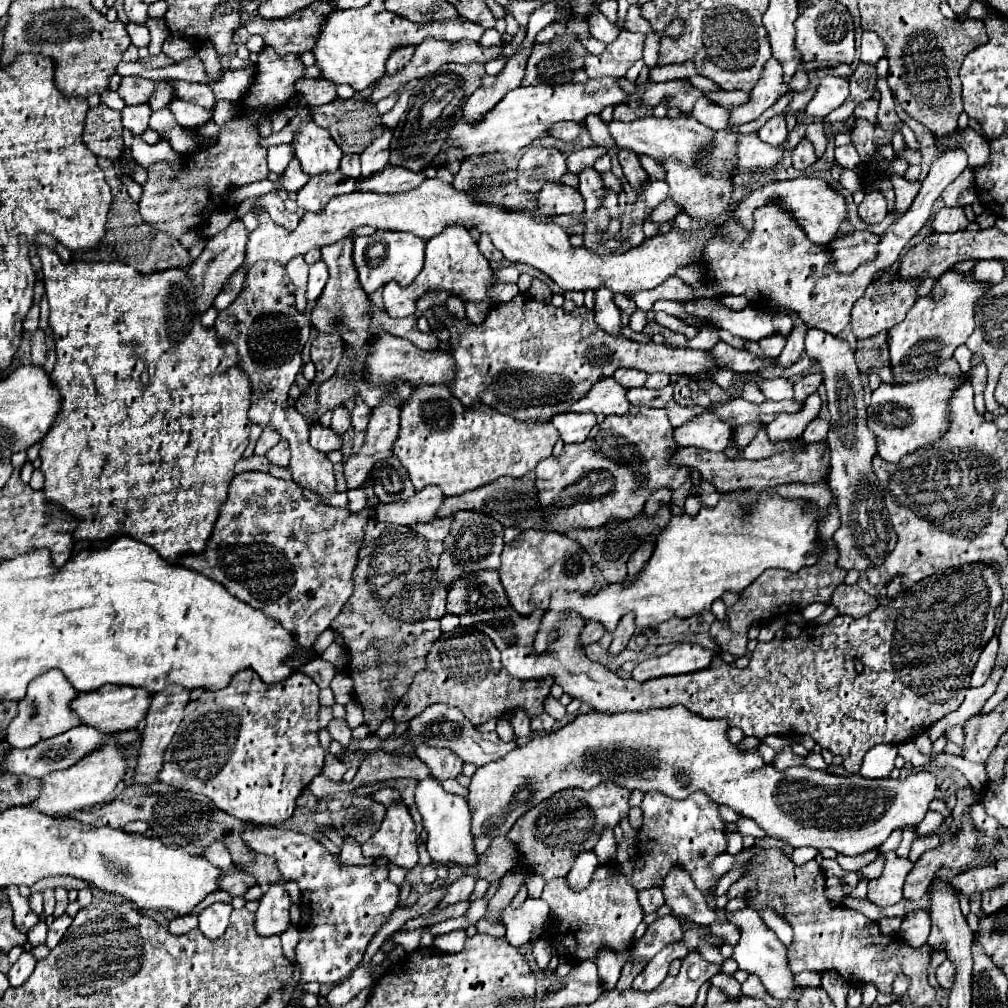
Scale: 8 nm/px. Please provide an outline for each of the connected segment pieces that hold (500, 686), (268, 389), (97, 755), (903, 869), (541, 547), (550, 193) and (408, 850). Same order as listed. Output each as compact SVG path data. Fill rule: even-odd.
M470 631L458 637L444 635L442 639L438 639L438 643L432 645L426 657L426 667L416 673L408 693L396 705L392 719L396 719L396 725L410 721L434 703L458 707L474 725L480 725L492 717L502 717L516 707L522 707L530 713L530 717L534 717L544 711L542 703L548 697L552 685L554 677L526 681L510 677L500 663L498 649L488 637L484 637L484 633Z
M278 261L254 263L246 275L244 289L228 305L228 309L218 313L214 329L220 339L232 341L240 349L240 369L252 381L254 403L248 413L250 421L262 429L270 427L278 431L280 437L288 441L292 453L292 479L300 487L316 491L324 499L336 495L332 463L324 453L318 453L308 443L308 423L288 401L288 389L302 369L300 355L310 335L310 321L294 307L294 283L288 279L286 269Z
M110 737L110 741L102 743L98 749L94 749L86 757L82 757L76 765L72 765L64 771L54 771L54 773L46 775L42 779L40 797L30 807L38 809L40 813L46 813L46 815L62 817L62 815L72 813L72 811L80 811L80 809L86 809L86 807L100 805L112 795L118 781L124 779L126 771L128 771L126 757L118 753L116 739Z
M894 851L884 853L884 871L878 879L872 879L868 883L868 899L878 907L894 905L902 899L902 887L904 879L912 869L910 859L898 857Z
M528 529L528 531L522 531L518 539L504 545L500 581L506 589L506 595L512 607L522 615L530 615L534 607L550 605L550 593L554 589L590 593L594 585L592 559L578 541L562 533Z
M546 183L538 193L538 207L532 211L536 217L546 221L552 215L572 215L580 217L584 211L584 201L578 189L572 189L562 183Z
M404 803L388 807L388 813L380 829L362 845L364 857L386 857L404 869L412 869L418 863L418 835L416 825Z

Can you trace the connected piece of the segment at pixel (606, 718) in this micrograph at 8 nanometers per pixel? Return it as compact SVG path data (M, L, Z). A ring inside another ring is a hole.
M672 705L672 707L664 707L664 709L648 709L648 711L642 711L642 713L600 713L600 711L590 711L590 713L580 713L574 721L570 721L568 725L564 725L562 729L558 731L552 731L552 733L546 733L546 735L538 735L534 739L530 739L526 745L522 747L516 747L514 751L510 751L506 757L502 757L500 761L494 761L494 763L488 763L488 765L482 765L476 769L476 773L472 775L470 779L470 787L468 787L468 805L470 805L470 811L472 811L472 829L474 829L474 835L476 837L498 837L498 835L506 835L510 831L510 827L534 805L538 805L540 801L544 801L546 797L562 791L562 789L568 789L568 787L580 787L580 789L592 789L594 785L598 783L604 783L604 781L614 781L616 785L622 785L626 789L640 789L644 793L648 793L650 789L654 791L660 791L672 799L686 799L688 795L696 793L696 791L704 791L712 801L716 801L718 805L728 805L732 807L734 811L742 813L744 817L750 817L754 819L764 831L768 837L776 837L776 839L782 839L784 843L792 845L792 847L816 847L816 849L826 849L826 847L832 847L836 849L838 853L844 853L844 855L860 855L868 849L876 849L880 843L884 843L888 839L888 835L894 831L894 829L904 829L904 827L914 827L918 825L926 811L928 811L928 803L934 799L934 791L936 791L936 777L924 769L916 775L908 775L908 777L900 777L900 779L866 779L862 775L850 775L850 777L838 777L838 775L830 775L826 771L814 771L814 769L808 769L804 765L800 767L788 767L786 771L778 771L774 769L772 765L764 763L762 755L758 751L746 751L742 753L734 743L728 741L728 721L710 721L710 719L702 719L700 715L694 715L690 713L686 707L682 705Z

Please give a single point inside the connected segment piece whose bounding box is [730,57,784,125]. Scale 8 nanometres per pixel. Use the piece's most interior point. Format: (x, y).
(768, 90)

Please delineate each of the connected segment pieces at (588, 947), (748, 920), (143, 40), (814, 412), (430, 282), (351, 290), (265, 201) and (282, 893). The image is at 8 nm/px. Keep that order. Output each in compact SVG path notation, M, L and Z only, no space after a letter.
M600 865L584 891L570 891L564 879L554 879L546 883L542 899L552 909L552 919L556 925L556 941L566 949L572 961L596 961L596 951L602 945L612 947L616 953L624 953L632 945L636 927L640 925L644 913L638 903L638 891L630 885L624 873L616 867Z
M750 907L748 909L740 909L740 911L730 913L728 921L734 923L740 929L740 941L734 947L734 955L732 955L732 959L738 963L738 969L744 969L748 973L756 973L762 979L766 991L772 997L780 999L780 1001L786 1001L786 999L794 999L796 1001L796 999L800 999L802 997L802 985L798 985L794 981L794 973L788 967L786 947L780 943L776 933L762 923L758 913L754 909L750 909Z
M128 23L126 29L128 29L128 35L130 35L130 39L132 39L132 45L136 45L136 47L146 47L146 45L150 43L150 33L148 33L148 27L146 27L146 25Z
M812 393L808 399L806 399L806 405L800 413L782 413L778 415L772 423L766 425L766 433L768 433L768 439L772 443L790 443L790 441L796 441L802 437L804 429L808 427L810 421L814 421L820 413L820 395L818 393Z
M452 225L446 227L440 235L432 237L426 243L426 259L424 269L420 275L408 285L398 287L390 281L390 285L384 287L384 309L390 317L408 317L416 313L418 299L428 291L448 291L462 301L496 301L496 303L508 303L518 295L518 287L514 283L502 283L494 277L492 267L486 257L478 251L478 241L474 241L466 227Z
M352 235L344 237L342 241L334 243L334 245L326 245L322 249L322 261L328 267L328 283L322 291L322 295L316 301L316 307L310 315L310 321L314 325L314 329L318 333L332 333L332 329L336 325L340 325L340 335L344 339L344 343L352 349L362 347L368 337L372 337L370 333L370 303L368 303L368 295L362 291L362 287L358 285L358 277L354 273L354 263L352 263Z
M270 191L270 193L262 195L262 197L248 199L248 201L240 203L238 209L236 209L236 215L242 219L244 213L252 211L254 207L262 207L262 209L266 209L266 211L270 213L270 217L272 217L278 225L282 225L284 229L296 229L296 227L294 227L294 225L296 225L296 215L290 213L290 211L286 211L284 201L278 197L276 191Z
M278 883L268 889L260 899L260 907L256 911L256 929L264 937L282 935L290 927L290 895Z

